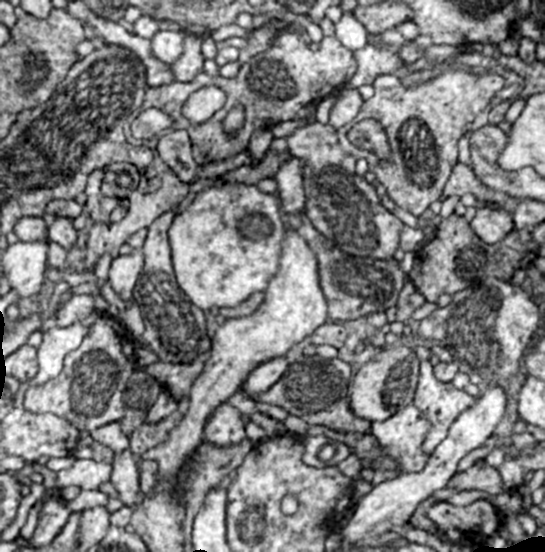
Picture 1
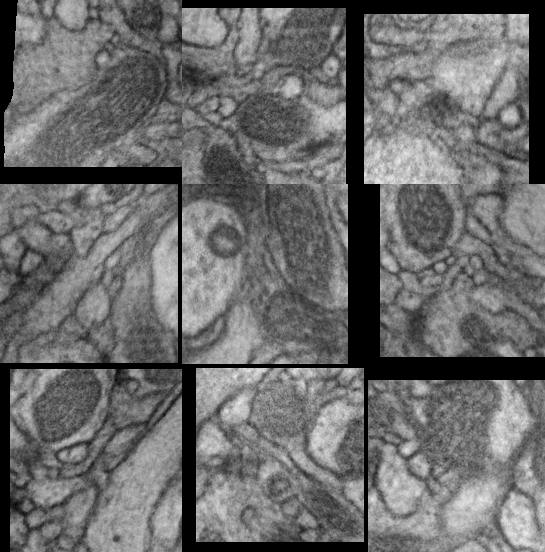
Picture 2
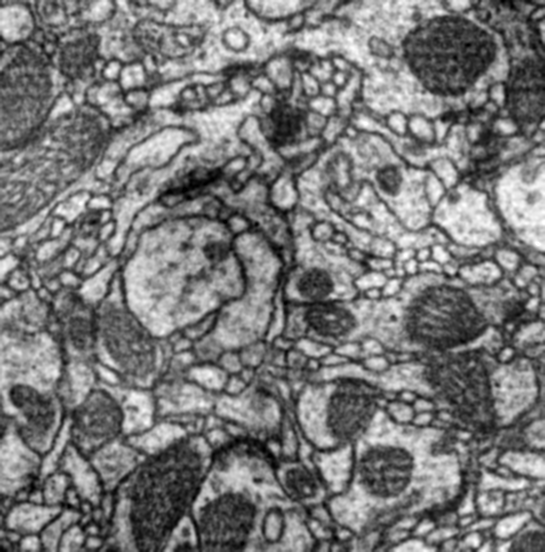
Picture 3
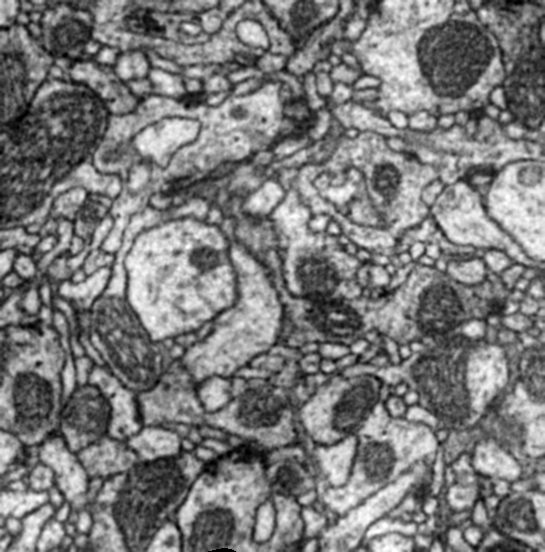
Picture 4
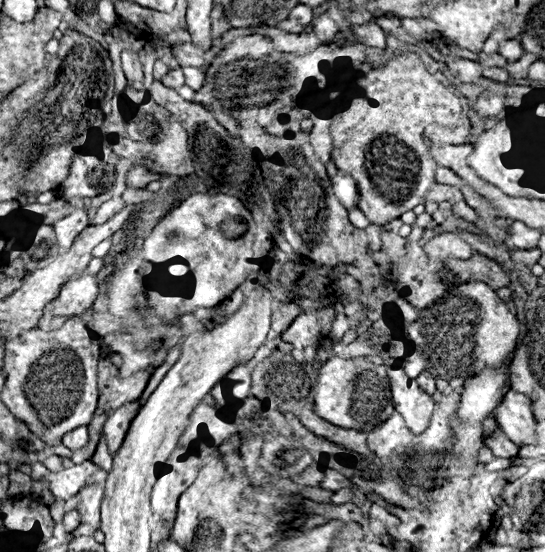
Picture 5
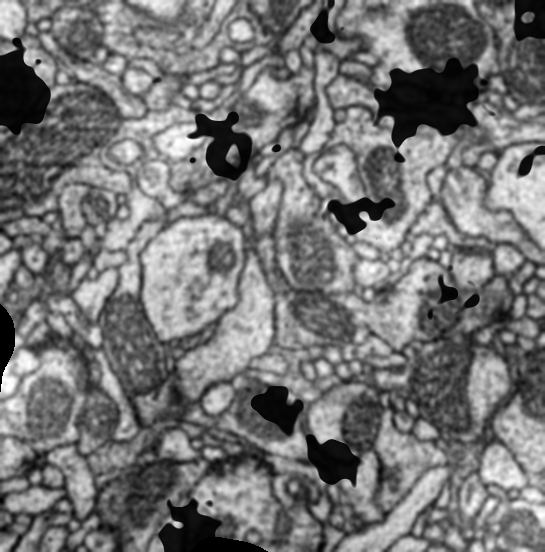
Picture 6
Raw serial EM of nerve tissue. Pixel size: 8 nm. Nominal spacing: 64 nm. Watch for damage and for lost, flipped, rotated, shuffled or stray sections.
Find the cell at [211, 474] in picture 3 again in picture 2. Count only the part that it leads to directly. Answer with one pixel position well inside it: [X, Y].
[215, 534]

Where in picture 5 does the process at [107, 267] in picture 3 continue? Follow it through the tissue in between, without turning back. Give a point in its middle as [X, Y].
[76, 298]

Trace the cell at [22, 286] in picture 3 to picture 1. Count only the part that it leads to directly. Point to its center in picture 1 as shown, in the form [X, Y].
[63, 232]

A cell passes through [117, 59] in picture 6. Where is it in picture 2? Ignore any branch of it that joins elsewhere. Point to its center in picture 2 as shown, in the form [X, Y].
[173, 58]

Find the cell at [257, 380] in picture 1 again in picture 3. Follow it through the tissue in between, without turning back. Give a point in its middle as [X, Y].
[211, 377]

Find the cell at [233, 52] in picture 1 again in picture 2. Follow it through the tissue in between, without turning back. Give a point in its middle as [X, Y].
[212, 103]

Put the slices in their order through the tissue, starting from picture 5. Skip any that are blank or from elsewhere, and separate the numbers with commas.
5, 2, 1, 6, 4, 3

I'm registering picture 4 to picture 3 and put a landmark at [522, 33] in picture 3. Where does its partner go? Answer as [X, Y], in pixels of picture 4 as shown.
[521, 35]

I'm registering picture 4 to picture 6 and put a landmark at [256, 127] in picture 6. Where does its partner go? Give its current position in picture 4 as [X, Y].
[253, 134]

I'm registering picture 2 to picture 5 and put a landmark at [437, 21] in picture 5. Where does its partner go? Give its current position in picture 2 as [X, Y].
[444, 81]

